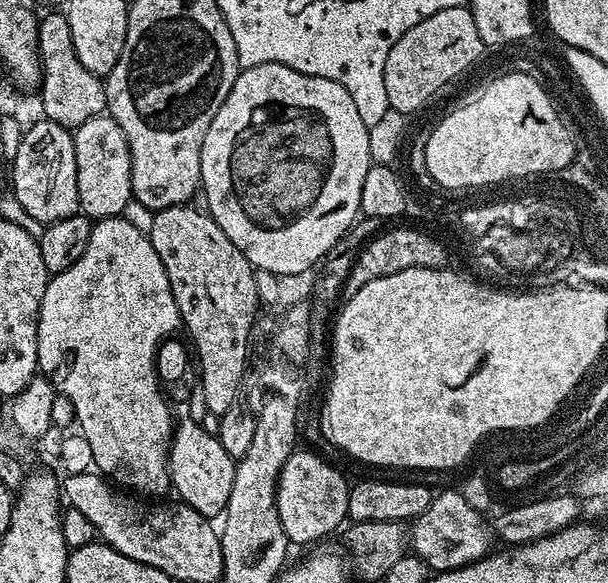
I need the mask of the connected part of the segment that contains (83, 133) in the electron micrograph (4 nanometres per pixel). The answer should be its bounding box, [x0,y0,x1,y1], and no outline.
[73,114,133,222]

